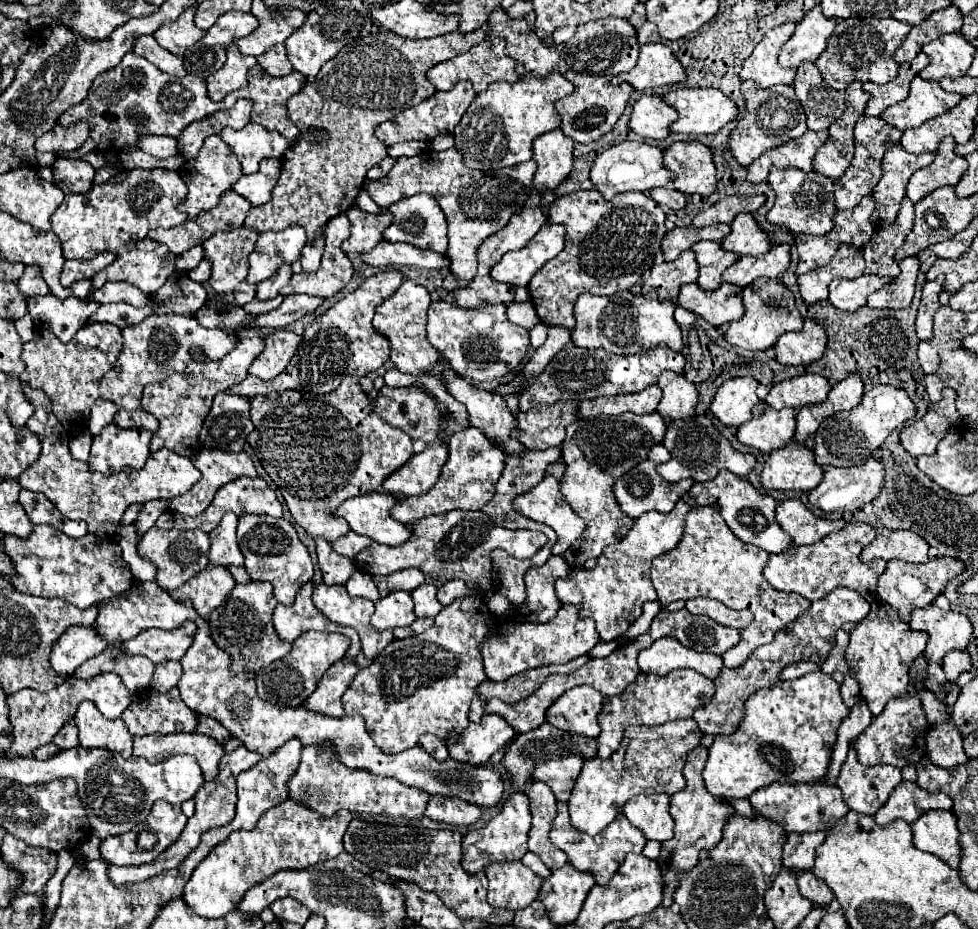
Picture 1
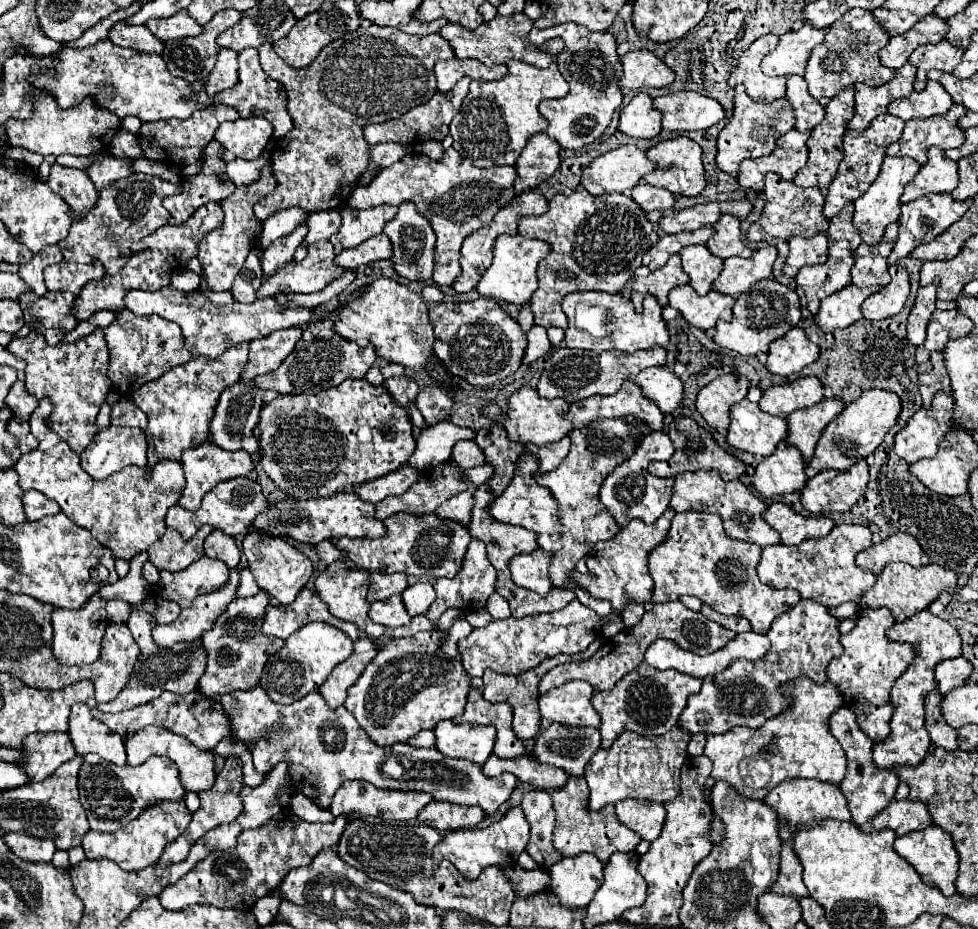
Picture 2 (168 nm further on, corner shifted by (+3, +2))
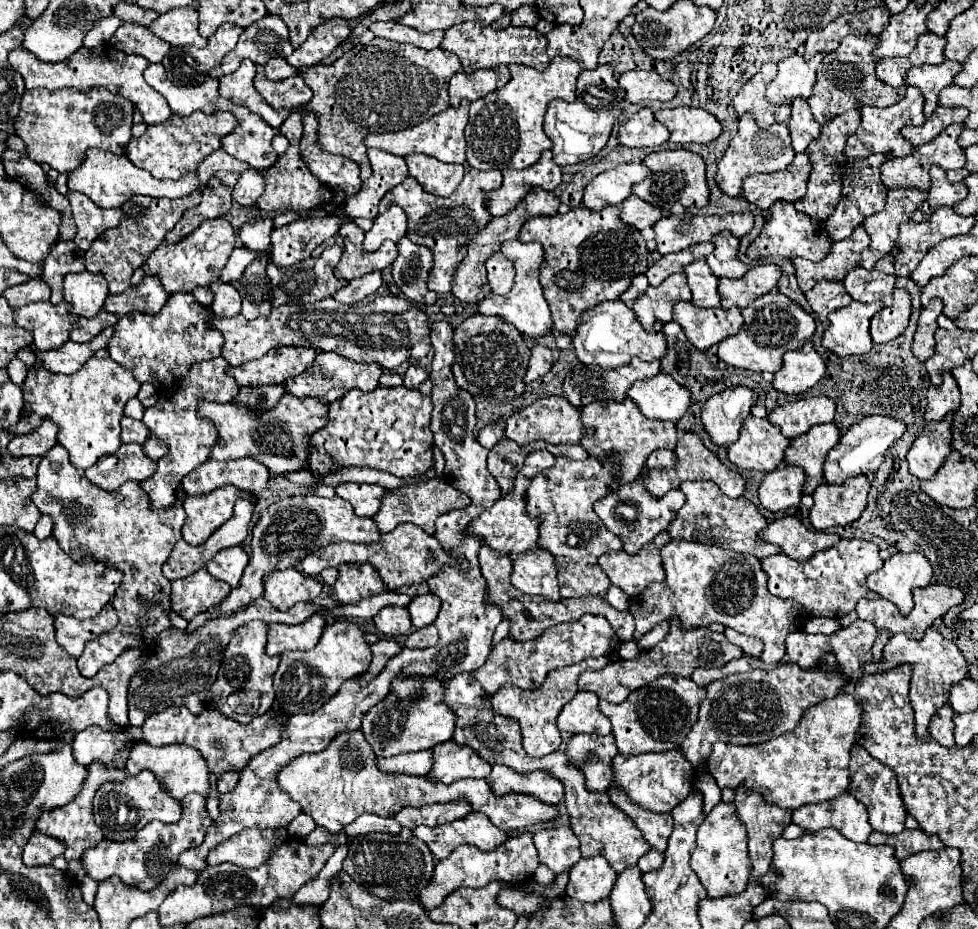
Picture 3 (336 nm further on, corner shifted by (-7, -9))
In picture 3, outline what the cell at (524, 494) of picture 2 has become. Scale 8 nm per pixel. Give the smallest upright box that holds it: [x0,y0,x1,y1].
[467,450,555,556]

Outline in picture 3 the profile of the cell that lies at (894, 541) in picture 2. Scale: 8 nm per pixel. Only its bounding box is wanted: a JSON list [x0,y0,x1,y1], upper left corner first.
[867,552,933,616]

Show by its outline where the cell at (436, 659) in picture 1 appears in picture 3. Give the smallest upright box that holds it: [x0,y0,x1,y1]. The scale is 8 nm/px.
[363,678,455,758]

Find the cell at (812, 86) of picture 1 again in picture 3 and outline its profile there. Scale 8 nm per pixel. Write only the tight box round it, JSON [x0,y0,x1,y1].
[789,100,821,152]

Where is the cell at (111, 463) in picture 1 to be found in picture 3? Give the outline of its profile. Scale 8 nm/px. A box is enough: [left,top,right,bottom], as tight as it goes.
[85,444,157,490]

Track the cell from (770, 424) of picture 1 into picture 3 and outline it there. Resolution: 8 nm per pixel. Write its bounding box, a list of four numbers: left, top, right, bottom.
[727,416,789,472]

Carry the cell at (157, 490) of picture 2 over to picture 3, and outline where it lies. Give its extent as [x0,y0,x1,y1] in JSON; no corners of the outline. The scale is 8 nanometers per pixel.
[33,444,185,678]

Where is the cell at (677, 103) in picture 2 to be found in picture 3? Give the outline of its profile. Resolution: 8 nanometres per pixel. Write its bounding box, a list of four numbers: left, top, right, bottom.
[655,108,721,144]

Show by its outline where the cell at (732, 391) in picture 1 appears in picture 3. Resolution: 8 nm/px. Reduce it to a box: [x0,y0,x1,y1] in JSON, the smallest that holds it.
[701,386,757,446]

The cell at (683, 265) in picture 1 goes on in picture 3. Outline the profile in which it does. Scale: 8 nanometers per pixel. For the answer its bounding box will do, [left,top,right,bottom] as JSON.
[633,272,691,330]

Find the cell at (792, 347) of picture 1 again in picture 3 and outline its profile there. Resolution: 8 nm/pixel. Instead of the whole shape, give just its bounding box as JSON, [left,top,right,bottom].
[773,342,825,394]

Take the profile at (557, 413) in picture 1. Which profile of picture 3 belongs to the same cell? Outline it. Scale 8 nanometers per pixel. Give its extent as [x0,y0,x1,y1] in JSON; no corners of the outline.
[505,396,587,446]

